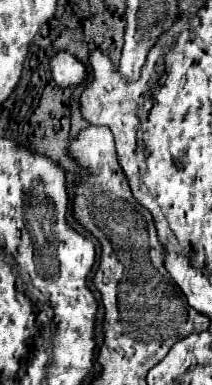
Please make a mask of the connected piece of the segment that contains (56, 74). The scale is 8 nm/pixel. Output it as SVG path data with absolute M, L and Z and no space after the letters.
M59 51L59 53L51 55L49 65L51 65L51 75L59 87L79 85L87 75L85 65L67 51Z

